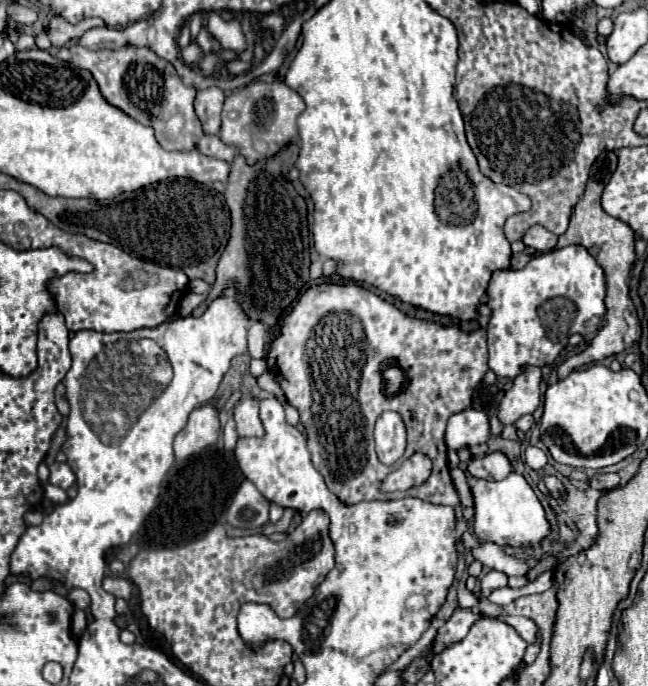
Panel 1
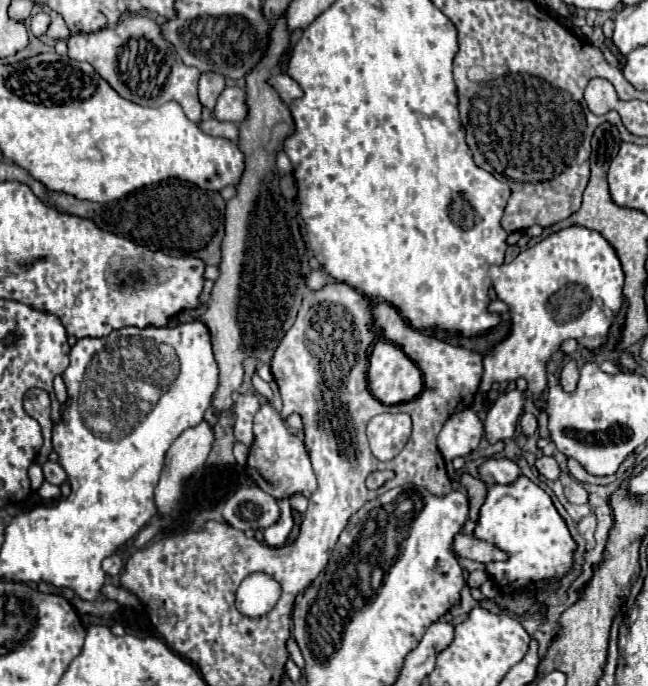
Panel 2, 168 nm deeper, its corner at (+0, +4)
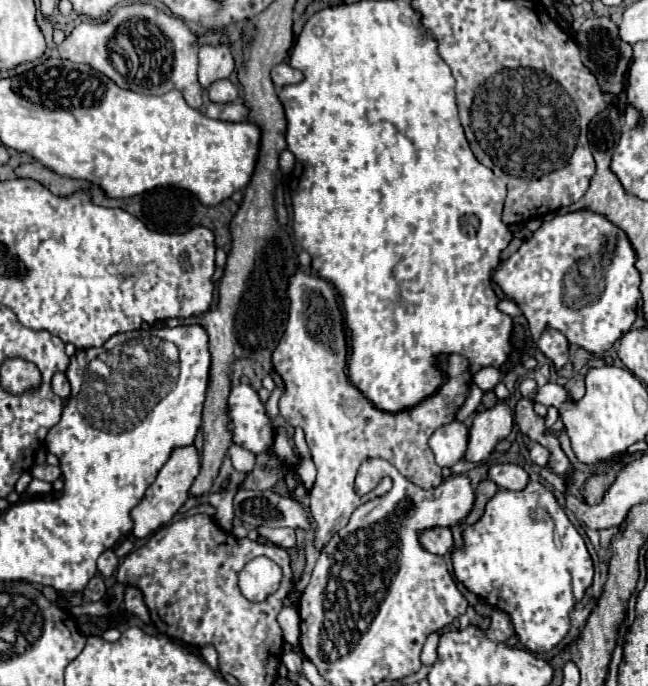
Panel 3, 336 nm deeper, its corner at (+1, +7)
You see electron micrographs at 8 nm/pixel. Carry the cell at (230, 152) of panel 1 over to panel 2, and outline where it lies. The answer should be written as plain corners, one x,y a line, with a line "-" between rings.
216,117
202,121
200,123
202,131
208,135
216,135
216,137
226,137
230,141
238,141
238,125
230,123
230,121
218,121

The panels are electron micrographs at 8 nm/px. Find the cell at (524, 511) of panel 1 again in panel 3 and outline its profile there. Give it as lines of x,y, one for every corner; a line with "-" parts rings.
529,482
519,492
499,488
487,502
483,516
463,532
463,538
465,546
453,550
455,578
491,606
513,616
515,632
527,650
547,652
557,646
569,630
569,610
593,582
593,562
581,534
569,522
555,496
539,482

